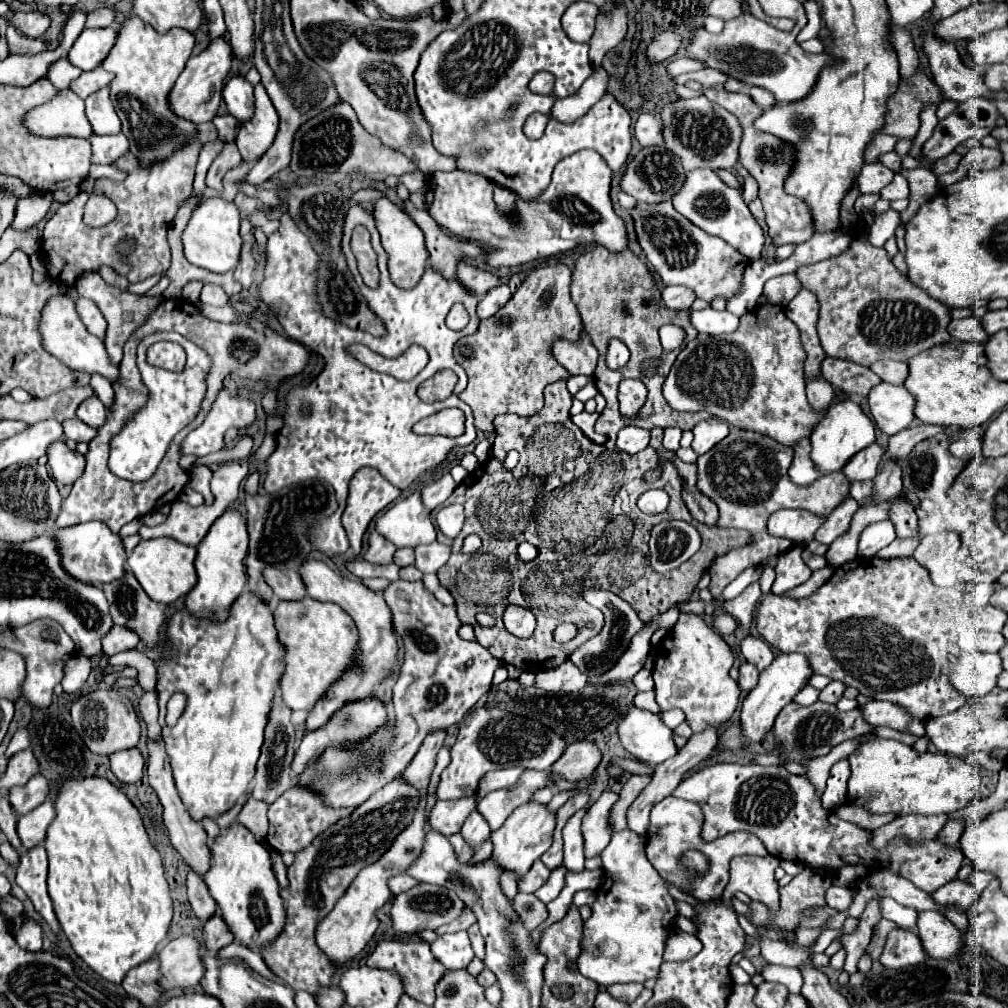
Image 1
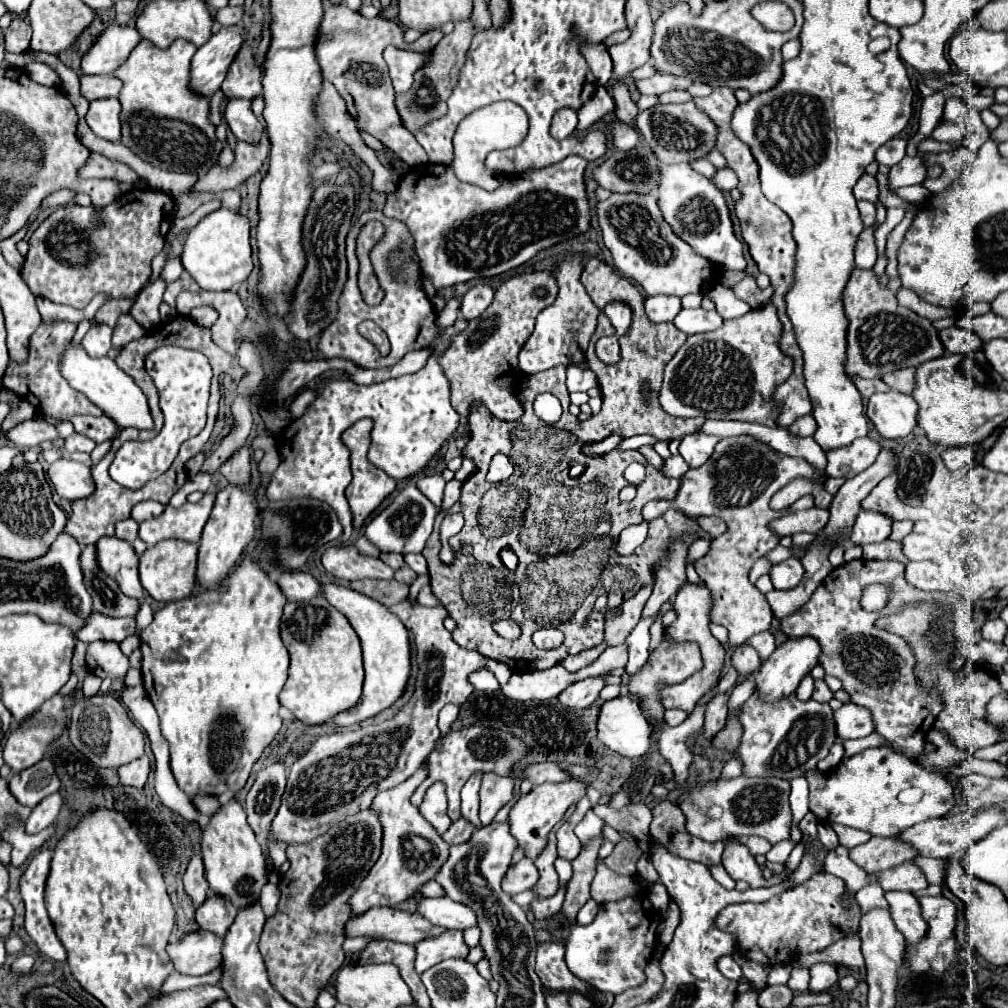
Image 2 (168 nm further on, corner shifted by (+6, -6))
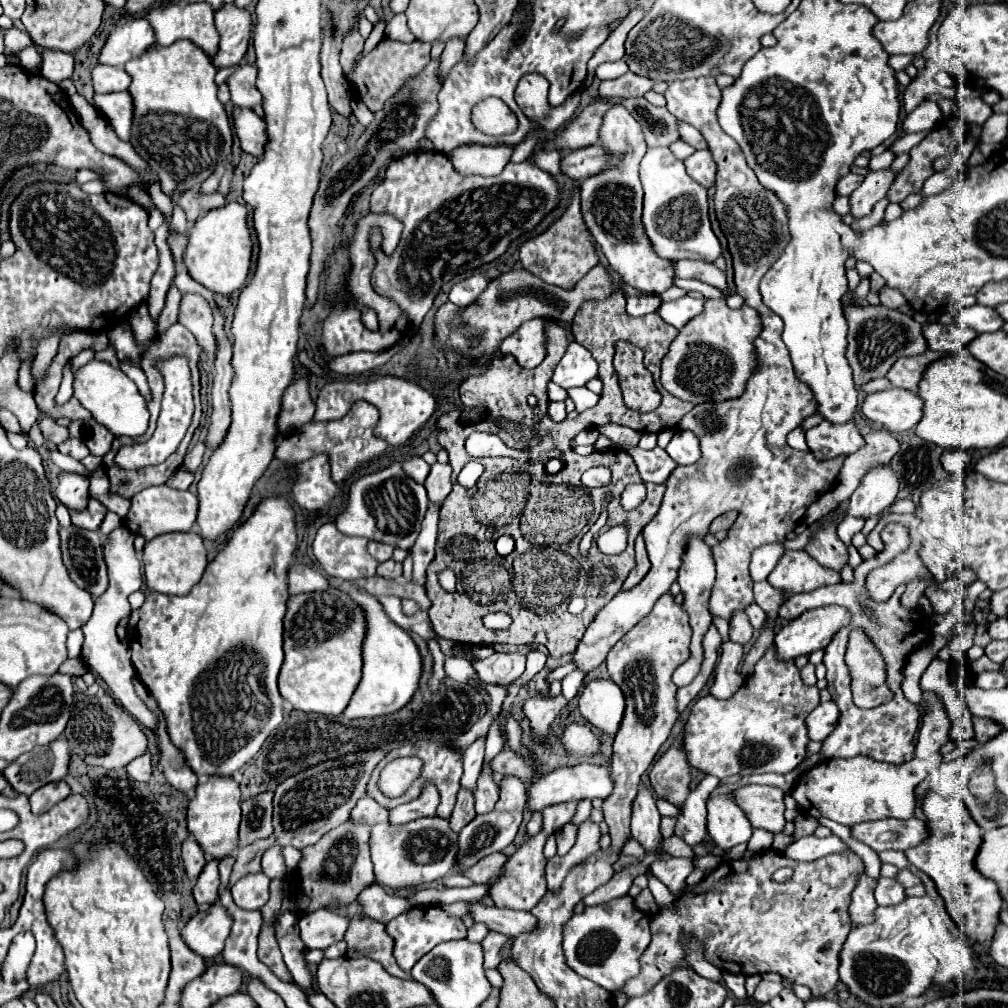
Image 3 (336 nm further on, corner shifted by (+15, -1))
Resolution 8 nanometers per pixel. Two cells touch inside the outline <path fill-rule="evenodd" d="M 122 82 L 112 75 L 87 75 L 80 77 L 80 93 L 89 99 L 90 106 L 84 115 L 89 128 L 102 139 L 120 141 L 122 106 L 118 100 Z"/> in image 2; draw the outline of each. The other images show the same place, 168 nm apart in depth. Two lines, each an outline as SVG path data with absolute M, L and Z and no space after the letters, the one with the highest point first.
M87 75L80 77L80 93L89 102L108 97L118 97L122 89L122 82L112 75Z
M108 97L90 102L87 114L84 115L89 128L102 139L120 141L122 124L120 113L122 106L118 97Z

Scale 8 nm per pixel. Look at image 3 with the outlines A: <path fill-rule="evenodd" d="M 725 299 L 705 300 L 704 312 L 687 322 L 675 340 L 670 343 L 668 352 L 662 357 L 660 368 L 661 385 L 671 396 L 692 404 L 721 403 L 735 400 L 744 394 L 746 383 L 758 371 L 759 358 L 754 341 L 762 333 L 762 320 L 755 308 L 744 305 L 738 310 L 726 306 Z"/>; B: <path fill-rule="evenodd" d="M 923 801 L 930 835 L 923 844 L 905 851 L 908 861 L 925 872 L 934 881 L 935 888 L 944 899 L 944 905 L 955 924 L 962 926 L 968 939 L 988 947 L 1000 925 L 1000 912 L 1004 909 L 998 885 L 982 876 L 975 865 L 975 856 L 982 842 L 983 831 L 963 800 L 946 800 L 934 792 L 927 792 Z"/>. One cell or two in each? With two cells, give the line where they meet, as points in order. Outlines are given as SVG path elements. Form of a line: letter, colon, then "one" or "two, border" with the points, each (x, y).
A: one
B: one

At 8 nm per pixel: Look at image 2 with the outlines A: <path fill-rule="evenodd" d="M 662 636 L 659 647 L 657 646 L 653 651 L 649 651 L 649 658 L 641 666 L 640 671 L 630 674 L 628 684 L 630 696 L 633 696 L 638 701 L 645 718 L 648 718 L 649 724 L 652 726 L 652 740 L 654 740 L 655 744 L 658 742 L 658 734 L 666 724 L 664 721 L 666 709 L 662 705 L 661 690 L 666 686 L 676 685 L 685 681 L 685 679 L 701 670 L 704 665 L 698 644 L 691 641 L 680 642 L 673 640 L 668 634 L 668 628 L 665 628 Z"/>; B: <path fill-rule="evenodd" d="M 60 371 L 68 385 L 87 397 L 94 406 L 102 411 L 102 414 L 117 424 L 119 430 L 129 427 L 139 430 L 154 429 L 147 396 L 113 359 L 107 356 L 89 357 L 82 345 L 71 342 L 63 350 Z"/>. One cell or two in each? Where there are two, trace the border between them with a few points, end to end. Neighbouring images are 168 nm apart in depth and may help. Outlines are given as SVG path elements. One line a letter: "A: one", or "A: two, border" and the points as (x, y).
A: one
B: one

